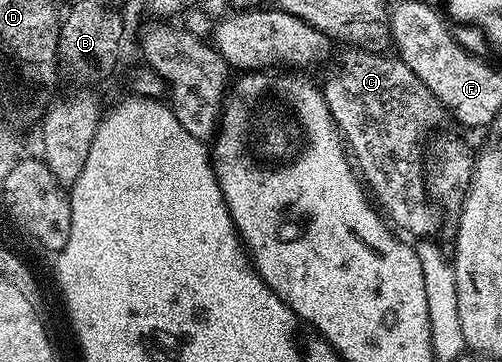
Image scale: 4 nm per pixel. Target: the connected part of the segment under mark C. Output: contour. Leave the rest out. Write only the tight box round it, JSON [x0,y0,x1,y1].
[323,48,447,239]

